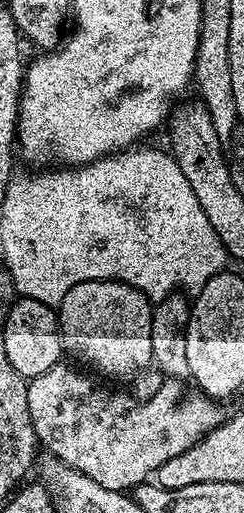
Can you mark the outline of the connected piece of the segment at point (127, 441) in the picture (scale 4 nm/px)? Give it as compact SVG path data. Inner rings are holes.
M59 362L53 369L41 373L27 384L29 397L29 417L35 430L36 440L47 446L50 454L56 455L65 465L73 465L85 477L97 481L97 485L105 485L105 489L130 492L141 483L146 483L154 476L155 471L169 457L177 457L185 453L201 437L205 437L225 418L220 404L202 393L187 395L179 403L179 391L171 385L164 385L152 400L136 403L133 395L126 390L110 391L98 383L98 378L90 379L83 371L75 367L66 367L66 362Z

